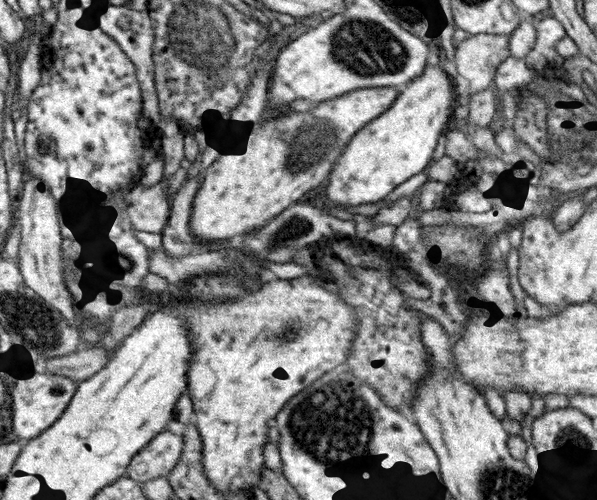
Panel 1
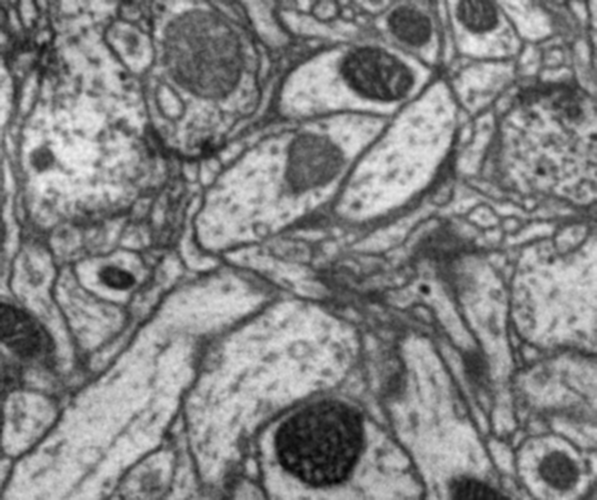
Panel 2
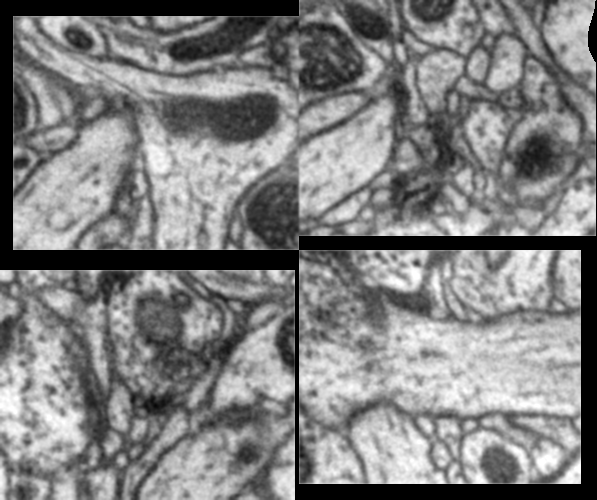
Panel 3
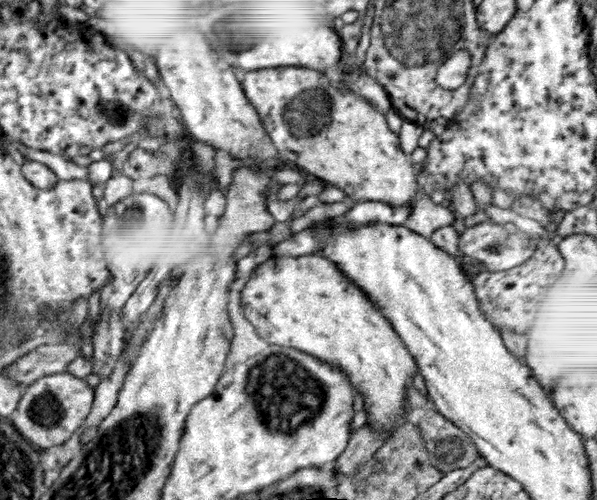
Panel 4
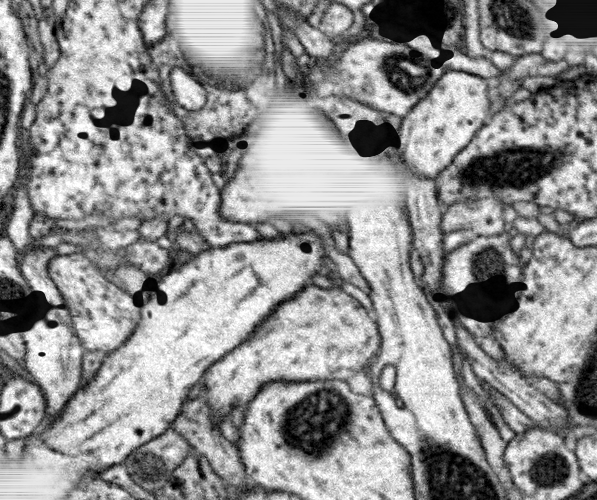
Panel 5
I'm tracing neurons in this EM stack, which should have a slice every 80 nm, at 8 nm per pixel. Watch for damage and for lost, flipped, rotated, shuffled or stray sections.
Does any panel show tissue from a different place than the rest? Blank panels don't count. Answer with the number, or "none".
none

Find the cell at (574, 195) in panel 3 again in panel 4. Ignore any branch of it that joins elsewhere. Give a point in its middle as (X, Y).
(43, 252)

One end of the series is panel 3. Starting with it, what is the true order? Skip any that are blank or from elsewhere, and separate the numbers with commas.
3, 1, 2, 4, 5

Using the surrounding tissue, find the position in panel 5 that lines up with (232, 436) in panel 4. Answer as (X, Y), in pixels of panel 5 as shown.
(364, 477)

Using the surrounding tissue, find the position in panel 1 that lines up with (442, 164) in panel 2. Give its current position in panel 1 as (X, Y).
(446, 136)

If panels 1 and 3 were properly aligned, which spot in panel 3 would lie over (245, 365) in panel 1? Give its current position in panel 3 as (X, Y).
(206, 148)

